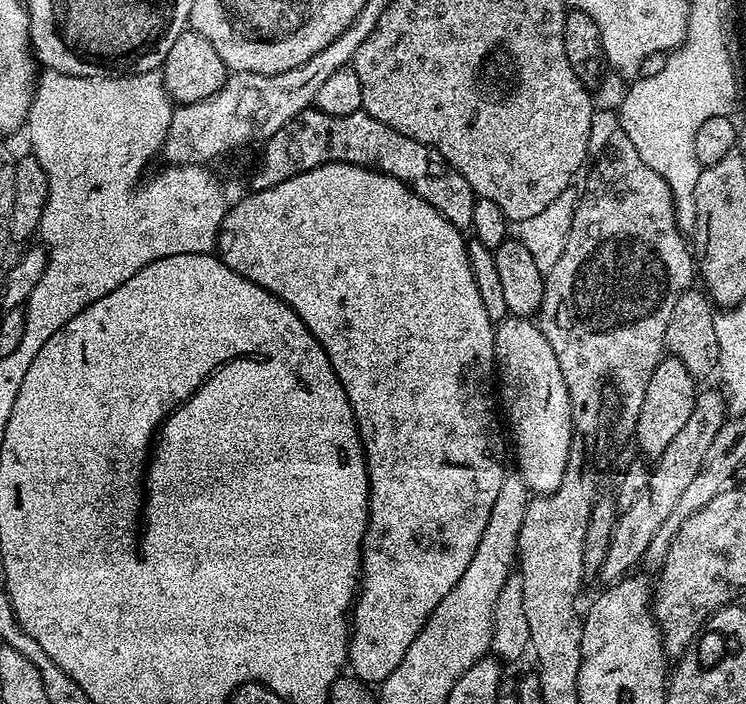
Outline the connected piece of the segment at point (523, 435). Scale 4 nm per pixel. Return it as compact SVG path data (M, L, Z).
M523 316L508 317L495 325L494 354L498 373L498 400L506 424L512 427L510 444L516 447L520 476L532 494L547 494L562 486L572 445L570 394L558 358L542 334L539 323Z

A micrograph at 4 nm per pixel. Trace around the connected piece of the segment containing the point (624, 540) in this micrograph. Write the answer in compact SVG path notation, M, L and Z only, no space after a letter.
M704 389L697 395L697 404L690 412L689 421L678 430L677 436L673 441L666 446L660 457L655 461L656 466L653 465L651 469L649 484L647 491L641 499L635 501L630 510L622 512L617 517L615 530L612 532L611 544L607 548L606 562L602 564L602 570L599 574L599 581L604 584L612 584L622 577L626 576L633 568L632 565L638 564L645 554L647 546L650 546L650 541L654 538L663 522L670 516L674 510L675 503L679 501L683 491L687 489L687 484L691 483L695 475L698 474L698 469L702 466L702 461L706 458L706 453L710 450L710 445L714 442L714 437L718 434L718 430L726 422L727 405L724 403L723 393L721 391L706 390Z

